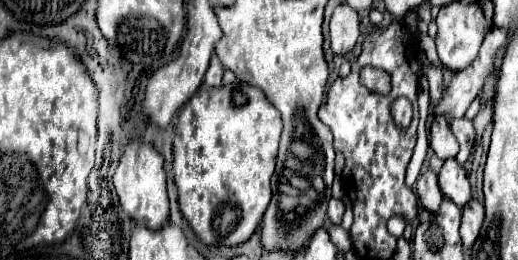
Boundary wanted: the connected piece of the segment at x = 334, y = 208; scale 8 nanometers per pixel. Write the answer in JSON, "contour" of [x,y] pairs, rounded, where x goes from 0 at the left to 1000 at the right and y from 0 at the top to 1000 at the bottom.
{"contour":[[[637,765],[637,781],[633,781],[633,835],[637,835],[637,850],[641,850],[641,858],[656,858],[656,850],[660,850],[660,827],[664,827],[664,788],[660,788],[660,773]]]}

